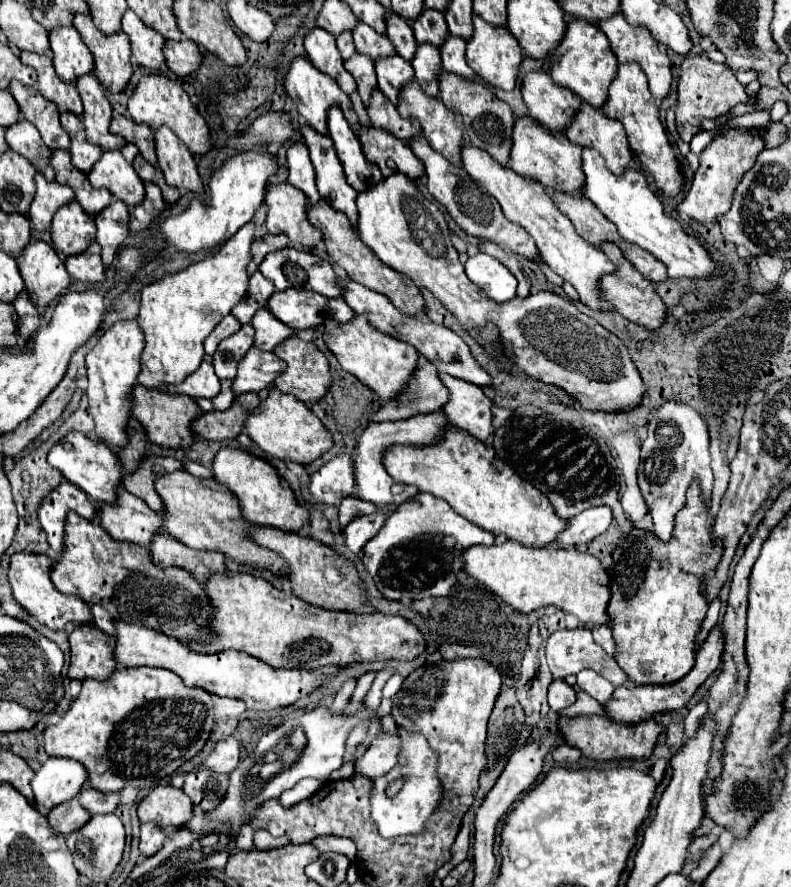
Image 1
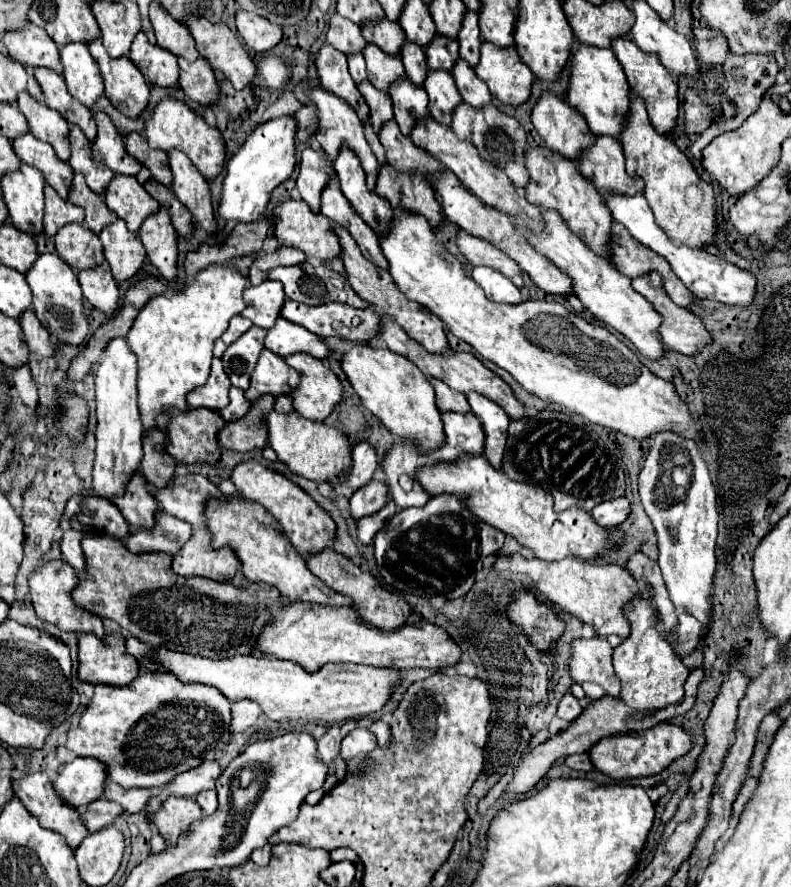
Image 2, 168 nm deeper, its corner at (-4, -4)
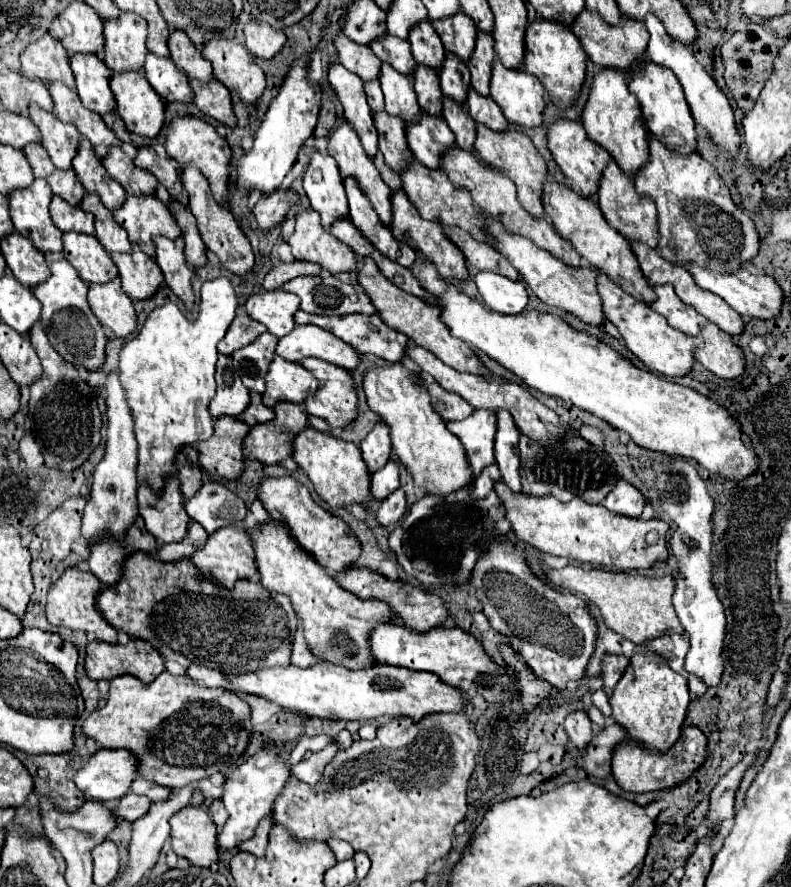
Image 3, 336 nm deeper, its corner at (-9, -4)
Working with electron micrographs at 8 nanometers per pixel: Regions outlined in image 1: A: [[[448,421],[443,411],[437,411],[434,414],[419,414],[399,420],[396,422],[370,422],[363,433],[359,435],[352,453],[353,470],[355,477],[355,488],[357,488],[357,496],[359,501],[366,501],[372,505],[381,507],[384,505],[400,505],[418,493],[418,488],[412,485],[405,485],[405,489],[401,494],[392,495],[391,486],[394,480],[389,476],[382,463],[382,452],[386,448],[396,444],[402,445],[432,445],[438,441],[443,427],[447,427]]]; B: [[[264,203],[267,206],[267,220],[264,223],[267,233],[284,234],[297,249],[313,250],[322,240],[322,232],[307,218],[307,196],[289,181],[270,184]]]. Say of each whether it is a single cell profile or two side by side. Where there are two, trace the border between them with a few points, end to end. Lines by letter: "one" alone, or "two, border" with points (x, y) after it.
A: one
B: one

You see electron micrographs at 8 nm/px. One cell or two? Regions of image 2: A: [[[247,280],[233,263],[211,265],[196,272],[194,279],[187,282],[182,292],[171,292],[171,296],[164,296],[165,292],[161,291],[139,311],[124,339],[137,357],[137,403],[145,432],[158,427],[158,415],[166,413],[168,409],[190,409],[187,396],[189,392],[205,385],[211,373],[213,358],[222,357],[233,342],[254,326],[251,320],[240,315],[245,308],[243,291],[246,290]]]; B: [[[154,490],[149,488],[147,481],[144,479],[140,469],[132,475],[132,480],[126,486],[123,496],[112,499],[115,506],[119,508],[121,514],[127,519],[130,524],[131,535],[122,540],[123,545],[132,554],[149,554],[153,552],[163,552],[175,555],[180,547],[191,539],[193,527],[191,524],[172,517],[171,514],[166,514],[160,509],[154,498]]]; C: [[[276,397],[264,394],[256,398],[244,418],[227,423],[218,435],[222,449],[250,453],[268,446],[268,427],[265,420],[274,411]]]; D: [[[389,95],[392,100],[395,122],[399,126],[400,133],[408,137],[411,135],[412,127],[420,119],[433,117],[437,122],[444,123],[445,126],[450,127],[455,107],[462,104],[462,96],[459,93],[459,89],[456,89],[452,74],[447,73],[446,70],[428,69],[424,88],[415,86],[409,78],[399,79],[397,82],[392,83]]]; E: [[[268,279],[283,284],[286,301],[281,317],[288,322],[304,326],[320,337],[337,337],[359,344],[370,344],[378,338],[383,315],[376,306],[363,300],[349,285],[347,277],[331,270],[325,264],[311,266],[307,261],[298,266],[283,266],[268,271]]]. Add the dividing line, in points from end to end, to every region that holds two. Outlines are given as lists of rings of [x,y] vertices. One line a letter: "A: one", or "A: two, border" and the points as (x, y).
A: two, border (239, 315), (236, 314), (228, 322), (228, 326), (214, 342), (212, 350), (214, 356)
B: two, border (160, 509), (155, 514), (154, 525), (150, 529), (136, 528), (133, 530)
C: one
D: two, border (424, 88), (427, 94), (427, 109), (430, 116)
E: two, border (286, 299), (293, 299), (306, 305), (319, 305), (331, 301), (360, 308), (370, 305)

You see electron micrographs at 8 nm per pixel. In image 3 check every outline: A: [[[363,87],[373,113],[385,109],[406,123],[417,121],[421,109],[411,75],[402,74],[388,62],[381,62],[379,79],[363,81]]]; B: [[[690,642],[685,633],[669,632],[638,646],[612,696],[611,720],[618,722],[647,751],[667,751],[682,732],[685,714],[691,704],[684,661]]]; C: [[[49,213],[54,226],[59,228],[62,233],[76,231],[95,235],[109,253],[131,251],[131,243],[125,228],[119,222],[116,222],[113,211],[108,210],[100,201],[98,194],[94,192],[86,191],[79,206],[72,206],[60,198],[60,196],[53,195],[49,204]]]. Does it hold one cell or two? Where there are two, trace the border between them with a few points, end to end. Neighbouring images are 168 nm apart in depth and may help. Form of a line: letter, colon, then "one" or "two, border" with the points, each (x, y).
A: two, border (379, 79), (382, 94), (385, 108)
B: two, border (638, 650), (656, 651), (663, 656), (670, 667), (685, 676)
C: two, border (78, 207), (89, 211), (93, 215), (95, 234)

